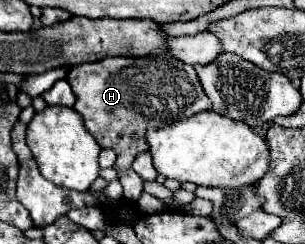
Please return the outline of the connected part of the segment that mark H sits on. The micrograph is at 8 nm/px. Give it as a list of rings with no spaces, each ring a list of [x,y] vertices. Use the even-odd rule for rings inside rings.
[[[171,54],[119,56],[79,64],[69,70],[67,82],[73,88],[77,112],[83,116],[89,134],[101,148],[109,148],[117,154],[113,168],[119,174],[123,198],[127,202],[137,202],[143,192],[143,180],[133,171],[132,164],[139,152],[147,150],[145,130],[161,128],[211,108],[195,68],[175,60]]]

